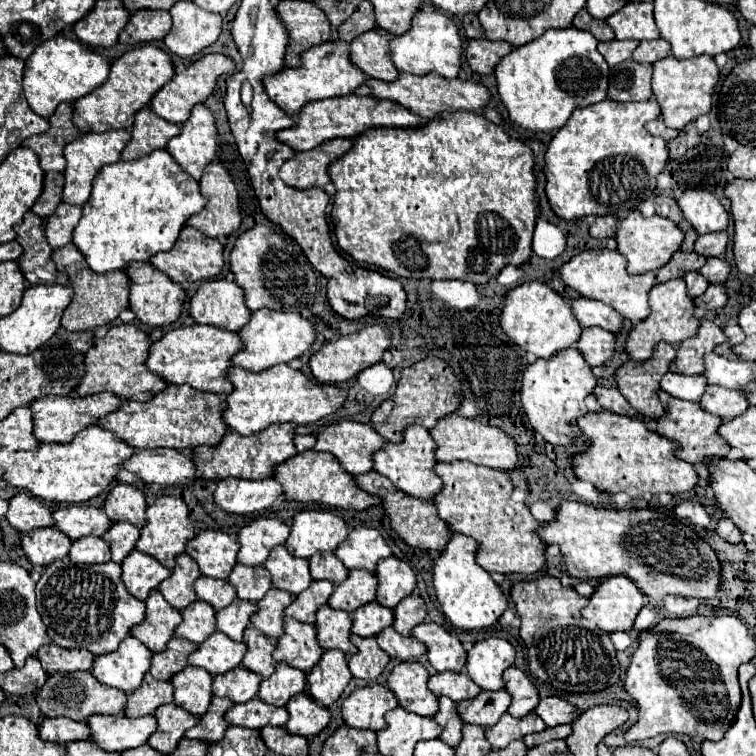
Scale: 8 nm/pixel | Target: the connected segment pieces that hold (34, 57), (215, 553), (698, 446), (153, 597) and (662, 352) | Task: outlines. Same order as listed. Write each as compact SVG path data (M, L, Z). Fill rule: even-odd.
M58 34L46 40L44 44L36 46L36 50L24 60L22 90L28 106L38 116L48 118L60 102L74 102L76 98L100 86L108 78L108 68L110 68L110 62L100 54L92 52L86 44Z
M200 530L192 540L188 540L186 552L198 562L204 576L228 578L236 564L238 542L220 530Z
M668 396L666 400L666 414L662 414L656 420L656 432L668 440L674 440L680 444L680 448L676 450L676 456L680 456L684 462L704 462L704 458L708 456L726 456L728 454L728 444L724 442L722 436L718 436L718 426L720 426L720 418L700 410L700 406L696 402L688 402L688 400L680 400L674 396Z
M152 590L146 600L146 618L144 622L132 626L130 634L138 638L148 650L162 652L166 642L172 638L174 628L182 622L182 616L172 608L158 590Z
M658 342L654 346L652 358L644 362L626 360L616 370L616 384L620 394L628 400L628 404L638 410L644 418L658 418L664 408L656 396L656 390L660 388L662 374L668 372L668 362L676 356L674 348L670 344Z

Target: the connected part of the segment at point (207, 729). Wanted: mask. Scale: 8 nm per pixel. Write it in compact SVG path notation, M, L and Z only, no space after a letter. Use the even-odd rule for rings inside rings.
M212 698L210 702L210 712L206 712L200 722L190 728L184 736L186 738L196 738L196 740L204 740L204 742L216 742L224 736L224 730L228 728L228 724L224 722L224 712L232 706L232 700L228 698Z

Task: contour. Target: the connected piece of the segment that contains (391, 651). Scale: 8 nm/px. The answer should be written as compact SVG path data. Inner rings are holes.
M386 628L376 636L378 646L392 658L398 660L412 660L412 658L420 658L422 654L426 654L426 646L414 638L406 638L400 636L394 628Z

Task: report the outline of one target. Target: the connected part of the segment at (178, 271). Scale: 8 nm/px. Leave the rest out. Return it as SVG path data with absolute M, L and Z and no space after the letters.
M186 226L182 228L176 244L172 246L172 250L168 252L160 252L156 256L150 258L150 264L164 272L170 280L174 282L196 282L196 280L210 280L214 278L216 274L220 274L222 266L224 266L224 260L222 260L222 252L224 252L224 246L216 240L216 238L208 238L204 234L200 234L198 230Z

